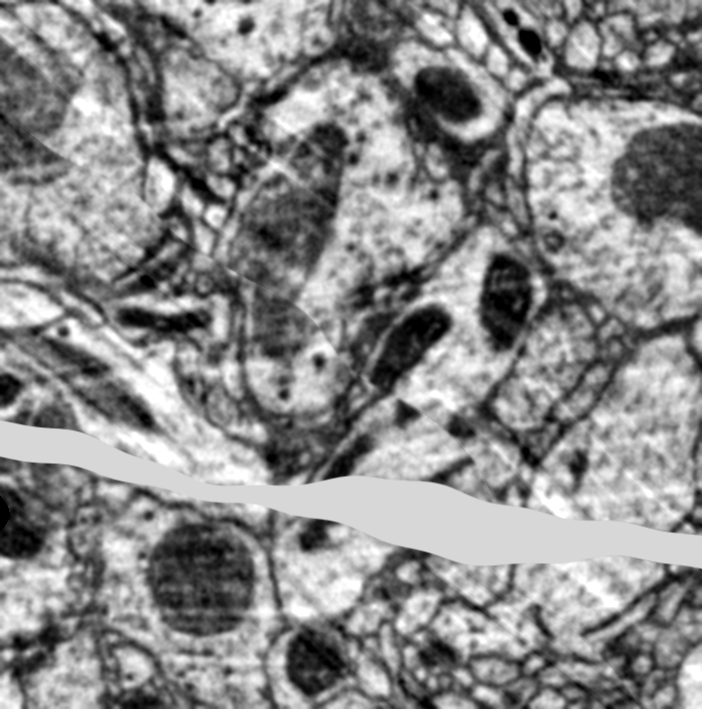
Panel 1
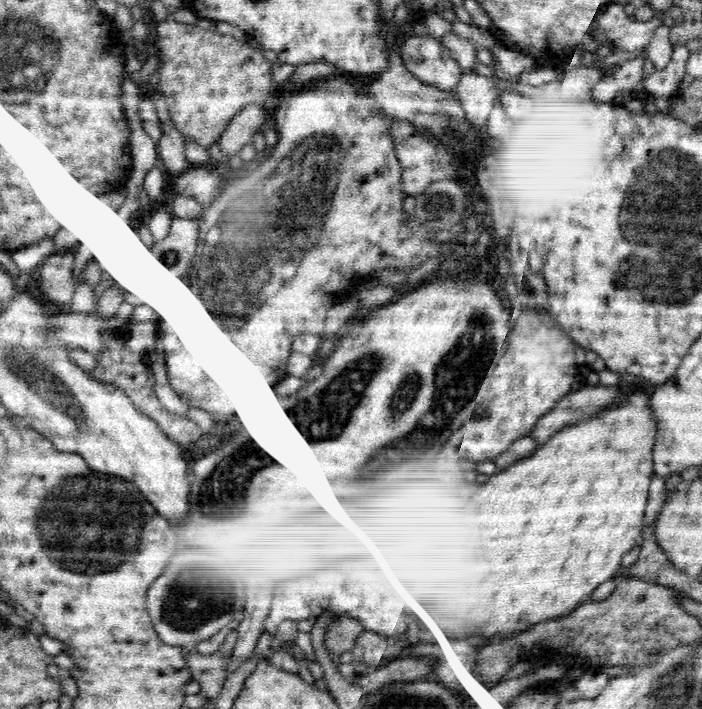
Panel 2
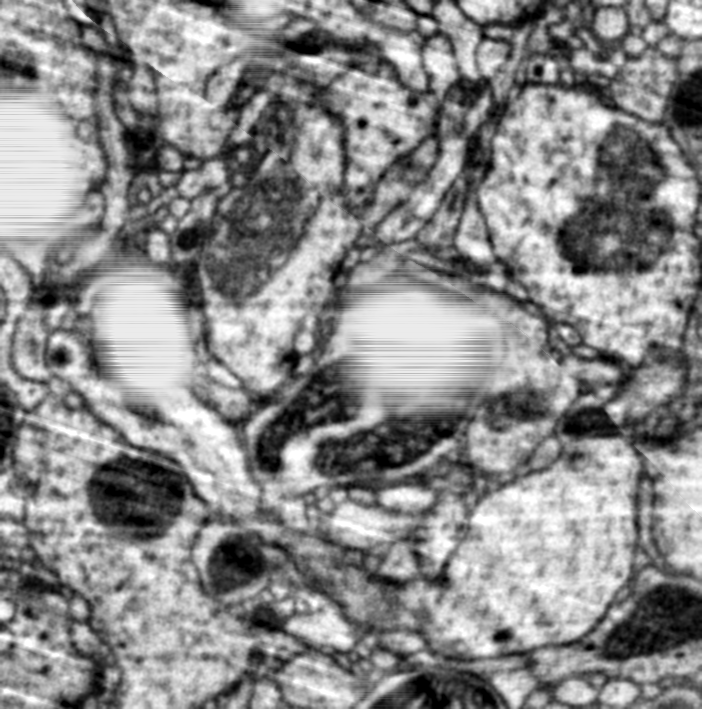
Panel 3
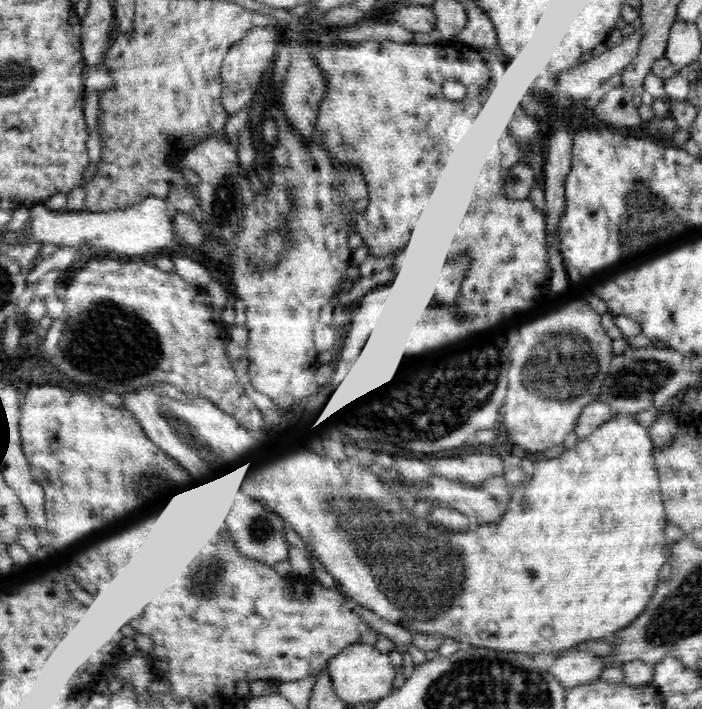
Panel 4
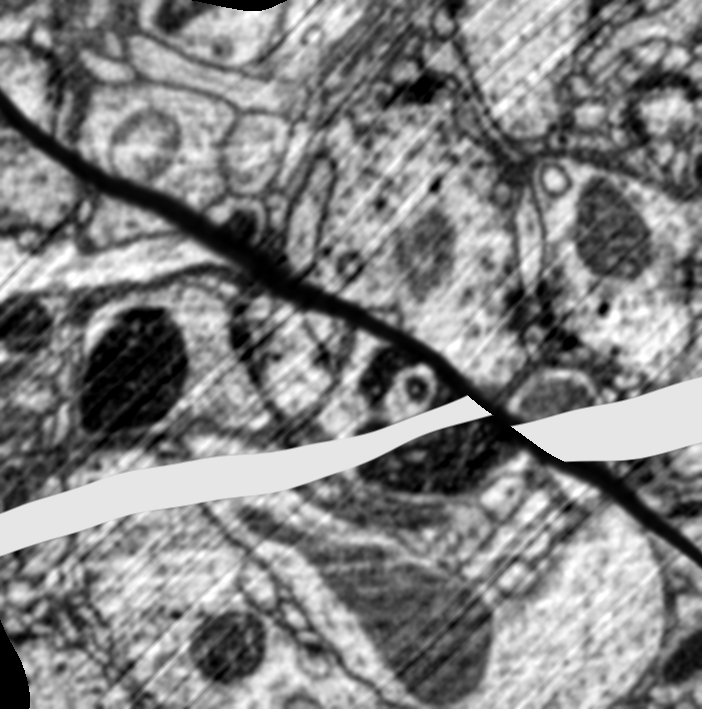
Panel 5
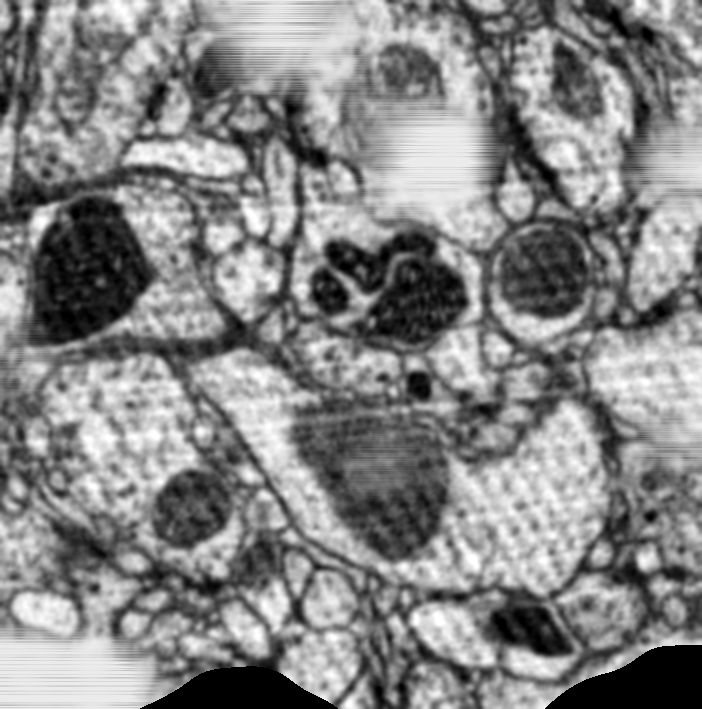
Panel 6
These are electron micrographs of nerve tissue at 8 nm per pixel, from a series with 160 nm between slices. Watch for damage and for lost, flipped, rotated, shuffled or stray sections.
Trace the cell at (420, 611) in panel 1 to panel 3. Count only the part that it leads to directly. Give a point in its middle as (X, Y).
(413, 500)

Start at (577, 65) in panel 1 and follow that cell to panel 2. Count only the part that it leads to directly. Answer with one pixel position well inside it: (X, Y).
(628, 35)

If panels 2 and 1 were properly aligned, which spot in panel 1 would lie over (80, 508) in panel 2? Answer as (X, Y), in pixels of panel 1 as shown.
(189, 559)

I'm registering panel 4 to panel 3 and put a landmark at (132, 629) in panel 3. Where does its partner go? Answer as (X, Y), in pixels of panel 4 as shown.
(162, 606)

